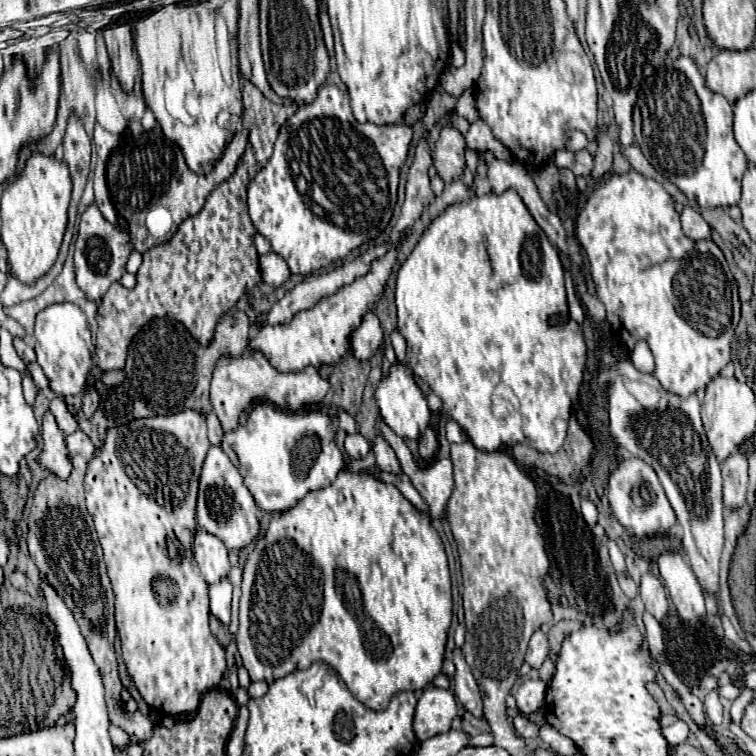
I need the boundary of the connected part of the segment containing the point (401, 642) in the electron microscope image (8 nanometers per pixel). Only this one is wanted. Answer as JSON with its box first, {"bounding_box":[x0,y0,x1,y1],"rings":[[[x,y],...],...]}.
{"bounding_box":[236,470,452,712],"rings":[[[342,470],[330,486],[316,490],[316,492],[308,492],[294,508],[290,508],[282,514],[274,514],[264,538],[260,538],[254,544],[254,550],[248,554],[246,564],[244,564],[244,574],[242,574],[240,630],[236,636],[236,644],[238,644],[242,664],[248,670],[252,682],[266,680],[264,678],[266,666],[286,666],[286,674],[290,674],[294,670],[308,668],[312,662],[324,660],[324,664],[338,670],[338,674],[344,678],[348,690],[366,708],[378,712],[388,706],[388,702],[394,694],[408,692],[408,690],[424,690],[442,672],[444,648],[446,648],[446,640],[448,640],[450,622],[452,622],[452,584],[450,584],[448,558],[444,552],[442,538],[440,538],[438,530],[432,526],[432,520],[428,518],[428,514],[418,512],[402,496],[402,492],[396,486],[384,484],[382,480],[378,480],[370,474],[354,474],[350,470]]]}

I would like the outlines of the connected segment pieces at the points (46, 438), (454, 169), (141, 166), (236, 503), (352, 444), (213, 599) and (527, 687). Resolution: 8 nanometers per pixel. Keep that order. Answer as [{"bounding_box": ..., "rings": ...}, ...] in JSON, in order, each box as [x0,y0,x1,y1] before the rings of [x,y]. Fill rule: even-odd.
[{"bounding_box":[38,412,72,478],"rings":[[[50,412],[44,414],[41,425],[42,450],[38,454],[38,464],[42,470],[50,470],[58,478],[68,478],[72,464],[68,462],[68,450],[64,446],[64,432],[56,426]]]},{"bounding_box":[434,126,464,182],"rings":[[[444,126],[434,148],[434,166],[444,182],[458,180],[464,172],[464,136],[454,126]]]},{"bounding_box":[106,122,248,252],"rings":[[[130,122],[120,138],[118,148],[112,152],[112,156],[108,160],[106,180],[108,180],[108,190],[110,190],[110,198],[116,206],[116,212],[128,222],[128,232],[130,232],[134,248],[138,252],[146,252],[150,246],[154,246],[152,238],[150,238],[150,242],[146,242],[148,232],[142,222],[142,210],[148,210],[154,204],[164,206],[166,210],[170,210],[170,214],[174,218],[172,228],[176,228],[180,224],[180,220],[186,220],[186,218],[198,214],[202,210],[208,194],[218,184],[222,184],[224,180],[228,180],[234,174],[236,164],[240,162],[240,158],[244,154],[246,142],[248,142],[246,130],[236,134],[224,152],[224,158],[220,158],[220,162],[214,166],[214,170],[210,174],[204,174],[204,178],[200,178],[198,174],[188,170],[178,146],[172,144],[170,140],[166,140],[158,126],[150,132],[146,132],[146,130],[142,130],[140,124]]]},{"bounding_box":[198,446,260,550],"rings":[[[212,446],[206,462],[202,466],[200,476],[200,492],[198,492],[198,526],[206,532],[218,536],[228,550],[240,550],[248,546],[260,530],[258,524],[258,506],[242,482],[238,468],[230,462],[230,458],[222,452],[222,448]]]},{"bounding_box":[344,434,370,458],"rings":[[[348,434],[346,442],[344,442],[344,448],[346,448],[346,454],[350,458],[364,458],[370,452],[368,440],[360,434]]]},{"bounding_box":[208,578,232,626],"rings":[[[228,578],[212,584],[208,588],[210,596],[210,614],[216,616],[224,626],[230,624],[230,602],[232,602],[232,584]]]},{"bounding_box":[514,680,546,714],"rings":[[[526,680],[526,682],[522,682],[520,688],[514,694],[518,710],[522,714],[536,712],[544,702],[544,692],[546,692],[546,684],[542,680]]]}]

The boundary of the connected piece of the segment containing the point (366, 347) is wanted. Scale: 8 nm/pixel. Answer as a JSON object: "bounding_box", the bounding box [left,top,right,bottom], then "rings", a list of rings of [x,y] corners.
{"bounding_box":[350,310,384,362],"rings":[[[368,310],[362,316],[360,326],[350,334],[352,356],[358,362],[368,362],[374,356],[374,352],[382,346],[382,342],[384,342],[384,332],[380,320],[372,310]]]}

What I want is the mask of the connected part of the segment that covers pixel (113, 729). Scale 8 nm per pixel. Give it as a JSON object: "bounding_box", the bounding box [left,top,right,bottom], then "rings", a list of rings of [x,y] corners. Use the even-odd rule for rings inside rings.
{"bounding_box":[110,726,130,750],"rings":[[[110,726],[110,738],[112,738],[112,744],[118,746],[120,750],[124,750],[124,746],[130,744],[128,734],[122,728],[118,728],[118,726]]]}

